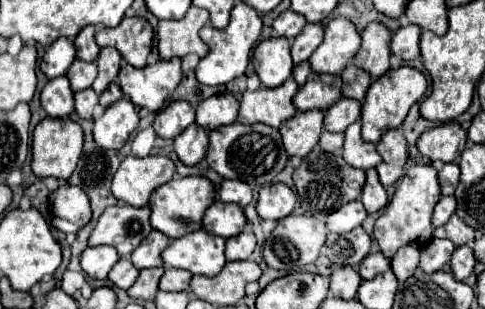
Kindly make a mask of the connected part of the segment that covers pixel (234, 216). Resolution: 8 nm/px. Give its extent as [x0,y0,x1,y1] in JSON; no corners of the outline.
[204,201,246,239]

